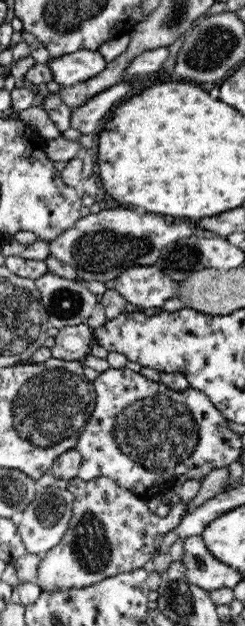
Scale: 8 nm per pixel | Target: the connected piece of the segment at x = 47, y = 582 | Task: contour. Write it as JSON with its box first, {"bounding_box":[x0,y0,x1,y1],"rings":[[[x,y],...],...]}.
{"bounding_box":[36,477,185,589],"rings":[[[97,477],[82,481],[71,478],[68,491],[73,494],[72,516],[63,539],[46,554],[38,567],[36,584],[42,589],[89,587],[106,577],[138,570],[153,559],[157,551],[156,535],[177,527],[185,513],[183,501],[175,504],[167,517],[149,510],[147,500],[122,489],[111,478]]]}

